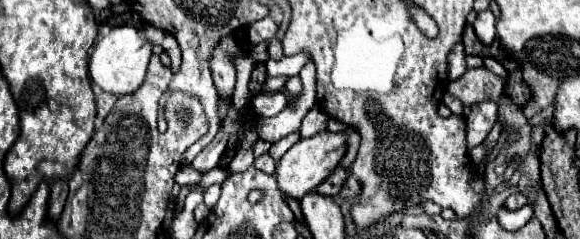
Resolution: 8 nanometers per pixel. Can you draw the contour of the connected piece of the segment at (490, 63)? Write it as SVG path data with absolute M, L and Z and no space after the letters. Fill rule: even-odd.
M485 57L483 58L483 63L486 68L491 70L493 73L497 74L504 81L504 83L507 82L507 71L497 60L492 57Z

